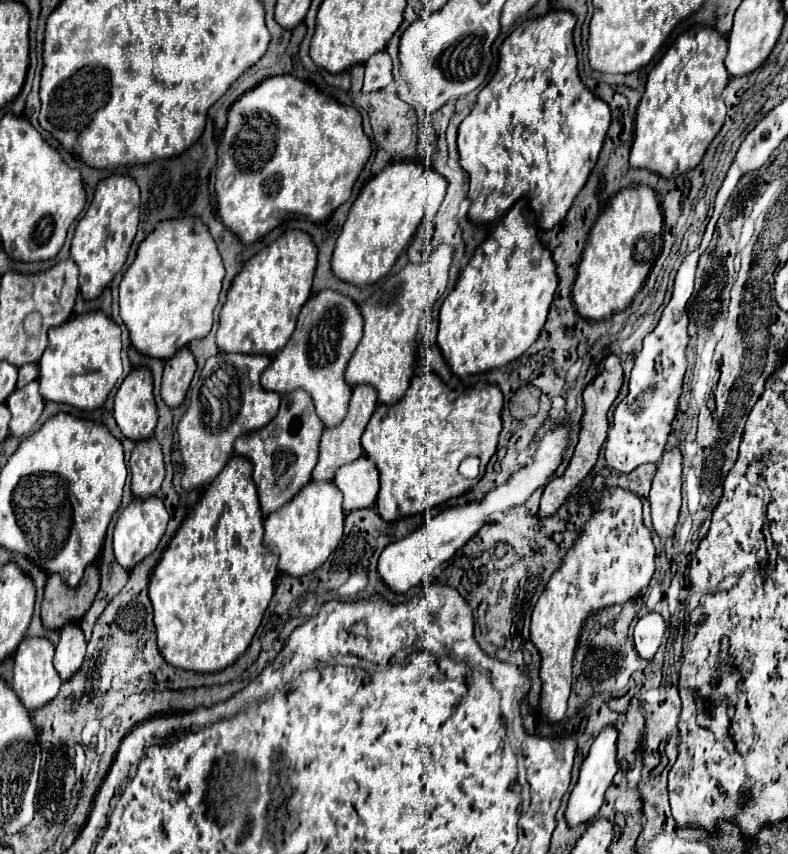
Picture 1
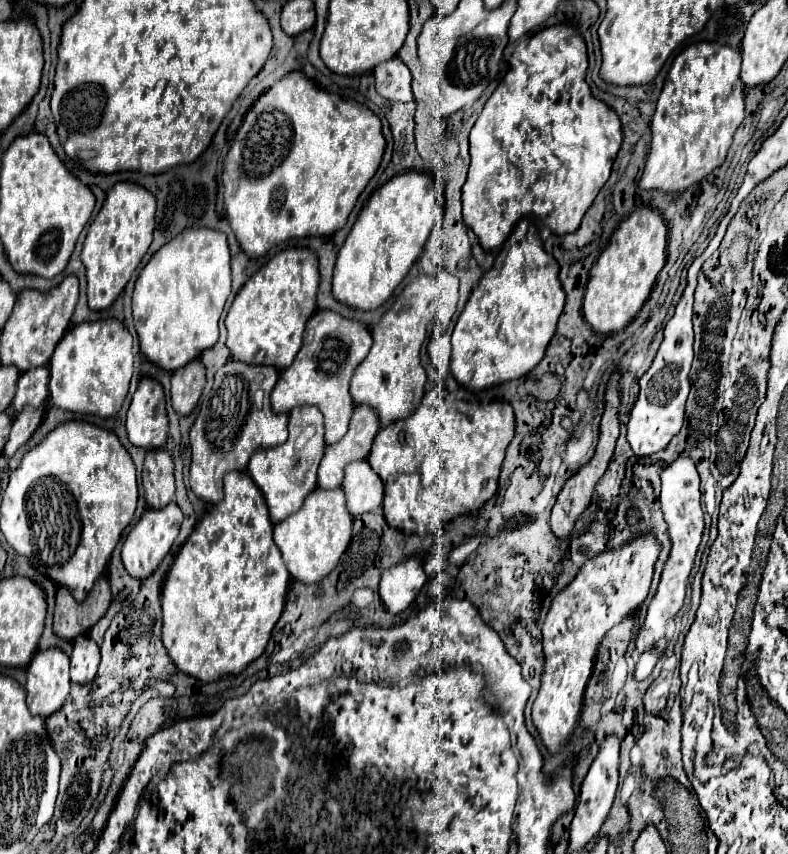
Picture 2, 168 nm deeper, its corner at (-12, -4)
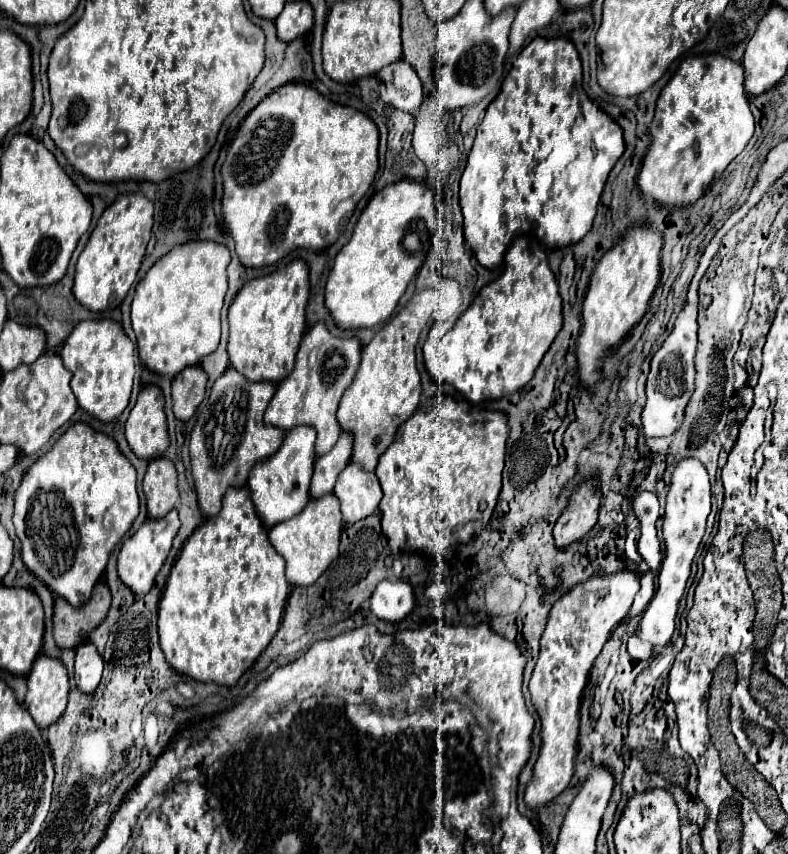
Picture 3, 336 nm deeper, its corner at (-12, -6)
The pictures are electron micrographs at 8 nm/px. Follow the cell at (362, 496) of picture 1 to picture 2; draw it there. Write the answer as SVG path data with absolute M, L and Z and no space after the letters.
M366 460L352 462L344 468L342 490L346 494L346 508L352 516L360 516L382 506L382 480L372 472Z

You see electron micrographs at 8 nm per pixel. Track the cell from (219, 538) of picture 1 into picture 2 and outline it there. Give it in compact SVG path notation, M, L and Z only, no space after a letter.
M228 472L224 476L224 500L216 504L194 528L176 556L162 590L162 644L178 670L200 682L212 682L230 674L240 674L256 660L278 622L290 574L278 546L272 540L272 522L262 492L252 484L246 472Z

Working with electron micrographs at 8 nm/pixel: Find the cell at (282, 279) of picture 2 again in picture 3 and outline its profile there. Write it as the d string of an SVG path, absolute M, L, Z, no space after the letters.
M292 260L280 270L254 278L242 286L228 308L228 356L230 366L246 378L282 382L294 366L300 338L306 330L306 304L310 298L310 268L304 260Z

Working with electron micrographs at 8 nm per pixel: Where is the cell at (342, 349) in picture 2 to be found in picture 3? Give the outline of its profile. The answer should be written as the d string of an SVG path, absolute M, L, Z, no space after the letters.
M324 322L314 324L302 338L296 354L294 370L276 388L274 398L268 404L264 422L288 430L298 424L310 424L316 428L316 456L324 456L338 440L342 428L336 420L336 410L342 394L352 384L352 378L362 360L362 344L356 338L336 338L328 332Z

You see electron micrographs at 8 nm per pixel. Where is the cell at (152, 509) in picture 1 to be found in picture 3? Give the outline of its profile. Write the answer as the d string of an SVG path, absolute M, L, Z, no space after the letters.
M172 510L162 518L148 518L138 528L138 532L132 534L122 544L120 554L118 554L118 574L120 574L122 582L132 588L134 594L146 594L152 588L154 578L160 572L162 564L166 562L166 556L168 556L168 552L172 548L172 540L176 538L178 530L180 530L180 518L178 518L178 512Z

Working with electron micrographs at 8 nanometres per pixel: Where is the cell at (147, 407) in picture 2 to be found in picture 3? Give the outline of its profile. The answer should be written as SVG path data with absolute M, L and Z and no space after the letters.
M144 386L136 406L126 420L126 440L134 454L144 460L164 456L168 448L168 428L164 416L164 396L158 386Z

